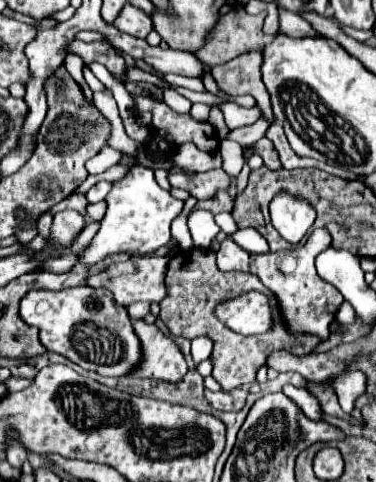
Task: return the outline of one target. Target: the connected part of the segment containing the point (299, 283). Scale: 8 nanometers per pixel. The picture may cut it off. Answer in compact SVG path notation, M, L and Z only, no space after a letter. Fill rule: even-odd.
M325 228L313 230L305 246L297 250L281 250L269 254L249 254L243 248L239 248L231 238L225 238L221 242L221 250L217 252L217 266L219 270L241 270L241 272L255 274L271 292L275 292L283 316L293 332L309 332L319 336L321 340L327 340L329 324L335 320L335 312L343 302L341 292L333 284L319 278L315 270L317 254L325 250L329 244L331 244L331 236Z

